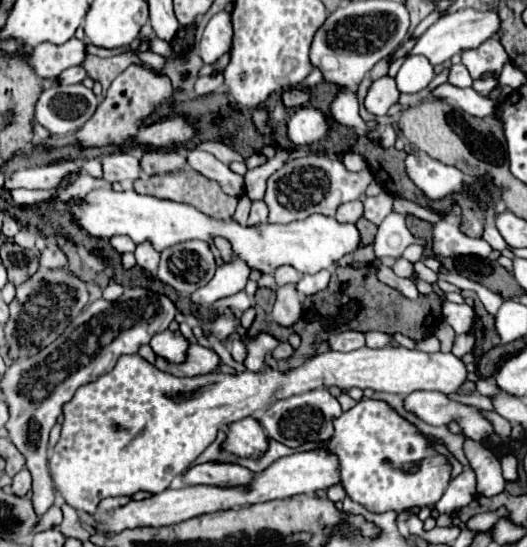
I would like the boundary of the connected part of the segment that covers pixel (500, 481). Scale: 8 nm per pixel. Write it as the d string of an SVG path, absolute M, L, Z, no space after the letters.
M471 439L465 441L465 453L471 463L471 469L477 475L477 491L485 497L495 497L505 491L505 479L501 475L499 459L485 449L481 443Z

